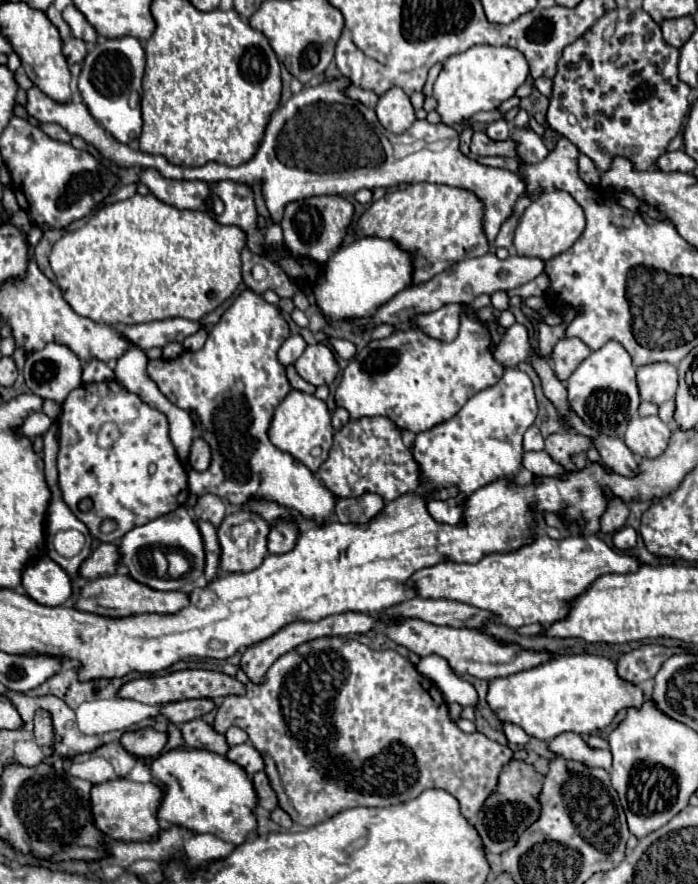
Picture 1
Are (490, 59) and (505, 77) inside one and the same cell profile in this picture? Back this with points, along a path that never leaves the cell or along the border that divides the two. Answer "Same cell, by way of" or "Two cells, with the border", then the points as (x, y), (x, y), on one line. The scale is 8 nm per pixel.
Same cell, by way of (502, 85)

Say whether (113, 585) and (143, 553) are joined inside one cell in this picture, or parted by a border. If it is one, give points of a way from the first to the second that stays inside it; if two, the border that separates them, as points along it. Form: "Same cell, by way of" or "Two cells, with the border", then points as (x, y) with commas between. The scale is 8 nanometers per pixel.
Two cells, with the border (126, 571), (133, 580), (146, 584), (149, 588), (162, 591), (181, 591)

